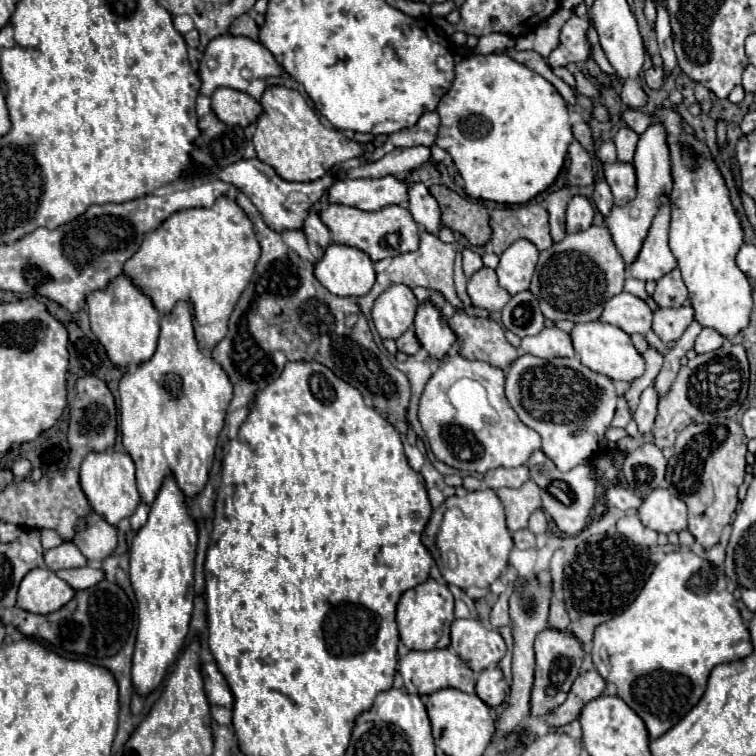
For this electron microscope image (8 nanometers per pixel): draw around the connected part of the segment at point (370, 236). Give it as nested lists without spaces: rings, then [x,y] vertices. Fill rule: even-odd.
[[[328,205],[328,209],[322,211],[320,217],[326,223],[326,227],[330,229],[334,243],[356,247],[356,249],[364,251],[372,261],[396,257],[396,255],[418,249],[416,221],[412,221],[412,215],[402,205],[388,205],[374,213],[368,213],[368,211],[362,211],[356,207],[348,207],[348,205]]]

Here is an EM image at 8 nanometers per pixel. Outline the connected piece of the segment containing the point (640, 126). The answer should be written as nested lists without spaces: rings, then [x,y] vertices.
[[[626,109],[624,113],[620,113],[620,119],[622,119],[630,129],[634,129],[636,133],[644,133],[646,127],[654,121],[652,115],[642,113],[642,111],[638,111],[638,109]]]

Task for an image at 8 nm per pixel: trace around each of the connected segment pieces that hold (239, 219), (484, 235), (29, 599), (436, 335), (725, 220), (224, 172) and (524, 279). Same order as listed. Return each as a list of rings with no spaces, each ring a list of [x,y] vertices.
[[[220,197],[210,209],[186,209],[170,215],[158,231],[146,235],[140,251],[124,265],[124,275],[154,303],[158,313],[170,313],[178,301],[186,301],[194,311],[194,335],[202,351],[214,349],[228,333],[230,313],[246,289],[256,261],[260,257],[260,245],[254,237],[254,225],[246,213],[230,197]]]
[[[432,185],[430,193],[440,205],[442,225],[462,233],[470,245],[486,245],[490,241],[492,229],[488,225],[488,211],[480,201],[464,199],[444,185]]]
[[[32,569],[20,583],[18,607],[30,613],[48,615],[64,607],[74,597],[74,589],[50,569]]]
[[[422,303],[416,311],[414,327],[420,347],[428,353],[430,359],[444,359],[448,355],[456,337],[446,325],[440,309],[436,309],[432,303]]]
[[[662,109],[658,111],[658,117],[666,123],[672,155],[674,189],[670,193],[670,249],[688,287],[694,319],[702,327],[716,329],[724,339],[732,339],[748,327],[752,311],[752,287],[736,265],[736,253],[744,243],[744,233],[730,203],[724,179],[710,159],[710,149],[682,129],[680,115],[674,109]]]
[[[240,159],[224,169],[214,169],[212,173],[206,173],[206,179],[222,179],[238,187],[244,195],[252,199],[252,203],[264,215],[264,221],[276,231],[300,229],[312,203],[316,203],[322,197],[322,193],[330,187],[330,183],[334,183],[330,175],[324,175],[322,179],[310,181],[310,183],[288,183],[282,177],[278,177],[276,171],[270,165],[262,163],[260,159]]]
[[[520,239],[520,241],[512,243],[500,255],[500,263],[496,267],[498,283],[510,295],[526,291],[530,287],[530,279],[534,275],[536,261],[538,261],[538,249],[530,241]]]

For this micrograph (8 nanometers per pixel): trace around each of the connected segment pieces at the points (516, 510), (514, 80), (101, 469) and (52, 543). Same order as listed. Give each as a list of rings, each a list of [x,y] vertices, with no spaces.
[[[526,481],[518,489],[498,489],[496,495],[500,497],[506,509],[506,525],[510,531],[524,529],[528,525],[528,517],[534,509],[542,505],[540,489],[534,481]]]
[[[504,53],[462,57],[458,59],[456,69],[458,75],[452,81],[450,91],[440,99],[440,105],[436,107],[436,113],[440,117],[436,145],[452,157],[464,181],[464,191],[468,197],[508,205],[528,203],[554,183],[564,165],[568,145],[574,139],[564,99],[552,83]]]
[[[116,451],[88,453],[80,467],[80,487],[90,507],[100,517],[104,517],[110,525],[118,525],[120,519],[130,517],[140,503],[140,495],[136,489],[136,477],[134,477],[134,461],[128,453],[116,453]]]
[[[42,529],[42,545],[44,545],[46,549],[54,549],[54,547],[58,547],[60,543],[62,543],[62,539],[60,539],[60,535],[58,535],[56,531]]]

